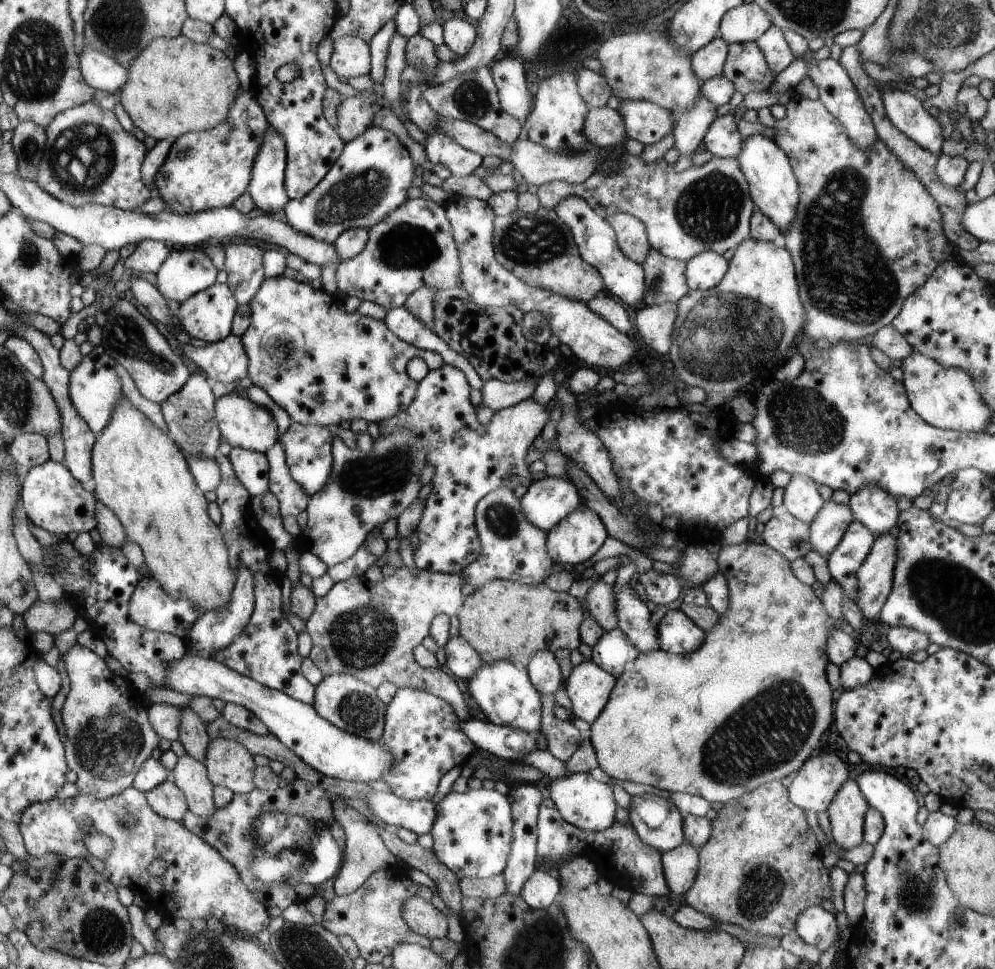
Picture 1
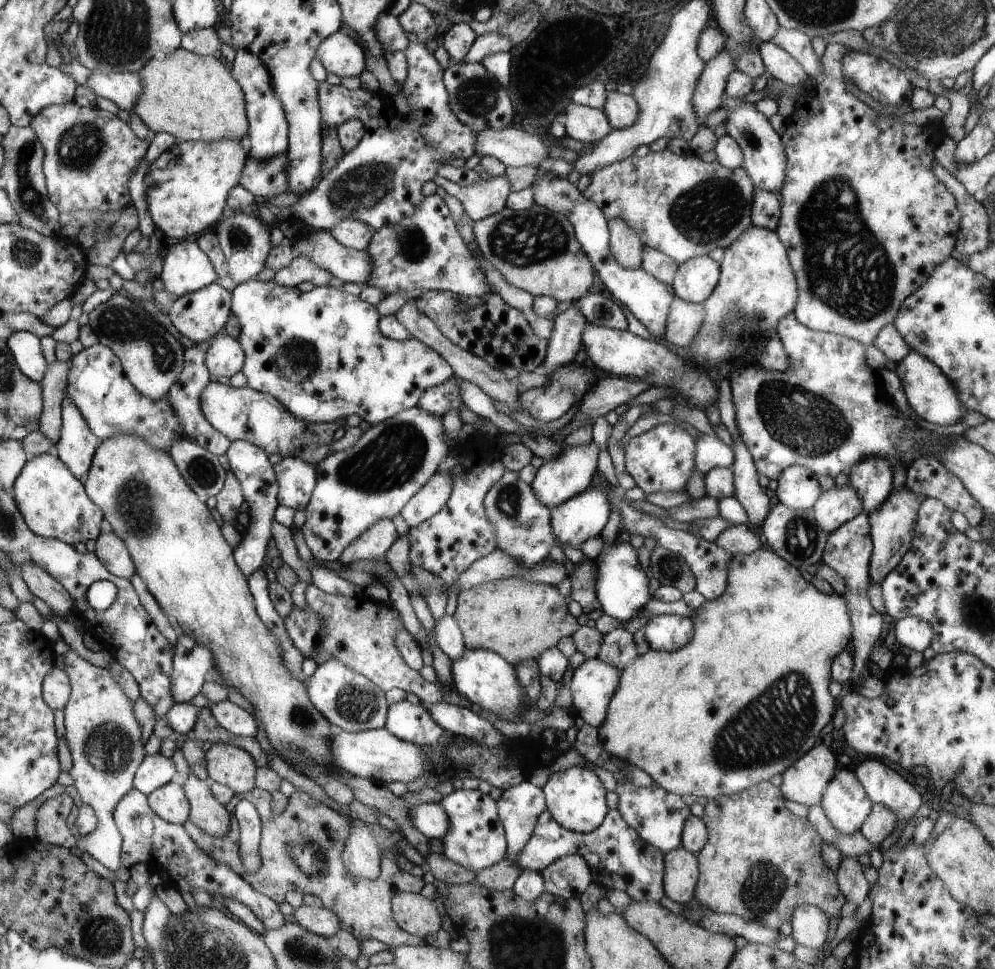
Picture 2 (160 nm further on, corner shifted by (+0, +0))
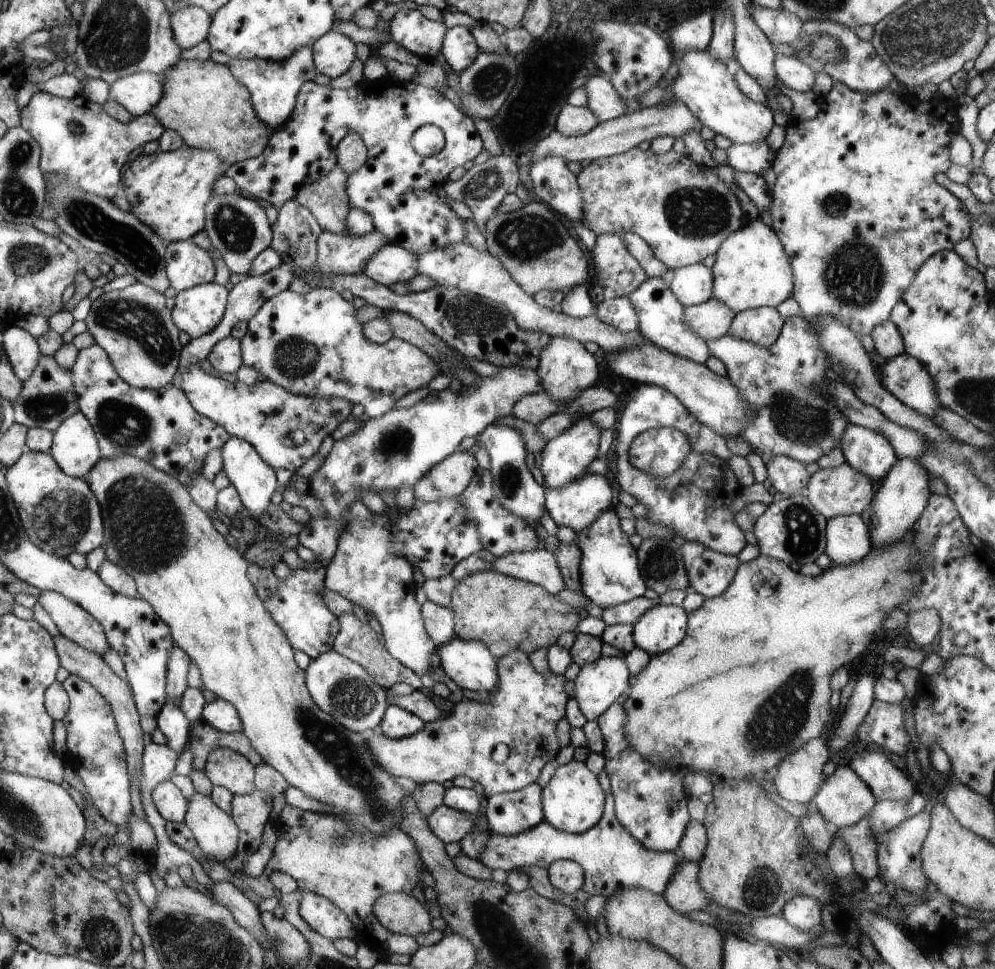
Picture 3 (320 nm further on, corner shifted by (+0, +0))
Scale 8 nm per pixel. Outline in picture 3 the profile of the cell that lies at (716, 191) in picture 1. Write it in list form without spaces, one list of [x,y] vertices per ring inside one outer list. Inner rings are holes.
[[[635,147],[615,156],[592,160],[577,176],[584,198],[584,224],[594,234],[638,234],[662,260],[670,273],[684,266],[702,263],[707,255],[715,255],[723,242],[736,230],[743,229],[744,210],[734,192],[710,170],[684,153],[671,149],[655,154],[651,149],[643,152]]]

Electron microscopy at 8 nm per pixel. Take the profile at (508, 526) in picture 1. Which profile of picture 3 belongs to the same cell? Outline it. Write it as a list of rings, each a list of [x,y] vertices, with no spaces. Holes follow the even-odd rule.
[[[494,423],[489,425],[482,434],[477,435],[475,439],[476,446],[472,452],[476,452],[478,448],[488,452],[488,459],[490,458],[489,472],[494,479],[496,499],[499,500],[500,506],[512,515],[522,518],[532,530],[536,531],[537,524],[540,524],[547,514],[547,490],[534,480],[526,465],[526,456],[529,453],[526,439],[516,428],[498,426]]]

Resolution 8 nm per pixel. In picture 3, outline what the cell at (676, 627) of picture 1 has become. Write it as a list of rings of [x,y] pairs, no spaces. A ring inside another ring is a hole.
[[[659,602],[633,625],[633,642],[651,656],[667,653],[687,635],[688,613],[683,607]]]

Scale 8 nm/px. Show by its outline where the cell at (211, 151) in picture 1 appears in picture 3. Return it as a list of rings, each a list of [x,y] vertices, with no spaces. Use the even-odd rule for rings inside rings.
[[[183,143],[178,150],[157,151],[150,156],[141,154],[132,160],[127,172],[122,174],[122,191],[130,202],[130,211],[136,212],[139,220],[166,243],[187,241],[205,230],[214,182],[226,174],[228,167],[222,156],[212,150],[198,150]]]

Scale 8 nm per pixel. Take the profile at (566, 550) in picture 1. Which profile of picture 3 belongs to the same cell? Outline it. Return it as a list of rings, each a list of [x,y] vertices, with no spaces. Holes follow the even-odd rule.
[[[588,474],[587,477],[580,478],[579,481],[573,482],[570,486],[564,486],[560,490],[552,490],[552,488],[546,488],[546,490],[547,515],[558,527],[570,528],[576,534],[589,529],[604,513],[607,513],[614,498],[608,476],[600,474]]]

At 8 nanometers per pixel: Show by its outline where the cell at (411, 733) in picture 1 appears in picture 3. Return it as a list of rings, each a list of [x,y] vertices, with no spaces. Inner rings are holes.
[[[390,705],[380,730],[388,738],[398,739],[418,734],[426,728],[426,725],[423,719],[412,714],[411,711],[404,710],[400,706]]]

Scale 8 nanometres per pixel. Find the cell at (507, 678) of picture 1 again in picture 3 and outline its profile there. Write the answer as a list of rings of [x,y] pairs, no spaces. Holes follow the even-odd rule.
[[[456,637],[435,653],[446,676],[461,689],[477,693],[500,690],[499,660],[486,644]]]

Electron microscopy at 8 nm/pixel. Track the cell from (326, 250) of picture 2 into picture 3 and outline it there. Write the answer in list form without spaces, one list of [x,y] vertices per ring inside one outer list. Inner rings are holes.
[[[386,244],[366,262],[360,274],[390,288],[396,282],[408,282],[417,276],[416,256],[403,246]]]

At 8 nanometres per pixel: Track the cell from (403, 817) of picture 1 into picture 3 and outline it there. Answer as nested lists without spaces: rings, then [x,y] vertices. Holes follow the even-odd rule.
[[[441,805],[425,819],[430,831],[444,844],[459,842],[472,831],[476,825],[472,814]]]

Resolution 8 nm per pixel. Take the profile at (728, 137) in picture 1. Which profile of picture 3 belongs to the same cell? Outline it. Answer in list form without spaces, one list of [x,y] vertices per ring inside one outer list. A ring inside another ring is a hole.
[[[767,142],[760,144],[735,143],[726,148],[727,165],[734,171],[748,172],[753,174],[764,174],[766,170],[772,168],[772,162],[776,158],[776,151]]]

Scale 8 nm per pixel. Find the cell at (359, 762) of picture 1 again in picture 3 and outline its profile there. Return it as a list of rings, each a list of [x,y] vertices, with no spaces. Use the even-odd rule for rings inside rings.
[[[514,650],[499,659],[499,678],[500,690],[479,693],[478,700],[464,698],[461,702],[454,702],[454,707],[447,712],[448,716],[428,722],[426,728],[418,734],[398,739],[374,734],[367,740],[368,750],[371,750],[373,758],[376,758],[380,766],[394,778],[410,778],[417,786],[427,783],[443,785],[444,782],[454,781],[455,777],[466,776],[474,783],[481,784],[485,794],[490,798],[501,793],[512,793],[536,783],[546,760],[554,760],[560,750],[556,724],[564,718],[564,708],[568,702],[568,696],[564,692],[565,677],[551,671],[542,674],[531,662],[526,651]],[[498,744],[505,744],[510,749],[510,755],[502,764],[492,758]]]

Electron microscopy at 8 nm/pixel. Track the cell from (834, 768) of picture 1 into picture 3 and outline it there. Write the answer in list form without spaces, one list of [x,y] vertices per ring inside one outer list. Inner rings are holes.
[[[814,738],[806,741],[806,744],[796,750],[792,755],[788,754],[783,758],[783,761],[779,763],[778,774],[774,778],[774,786],[776,786],[776,793],[785,800],[794,803],[809,803],[821,785],[821,777],[823,774],[824,766],[830,759],[830,750],[826,745],[826,741],[822,738]]]

